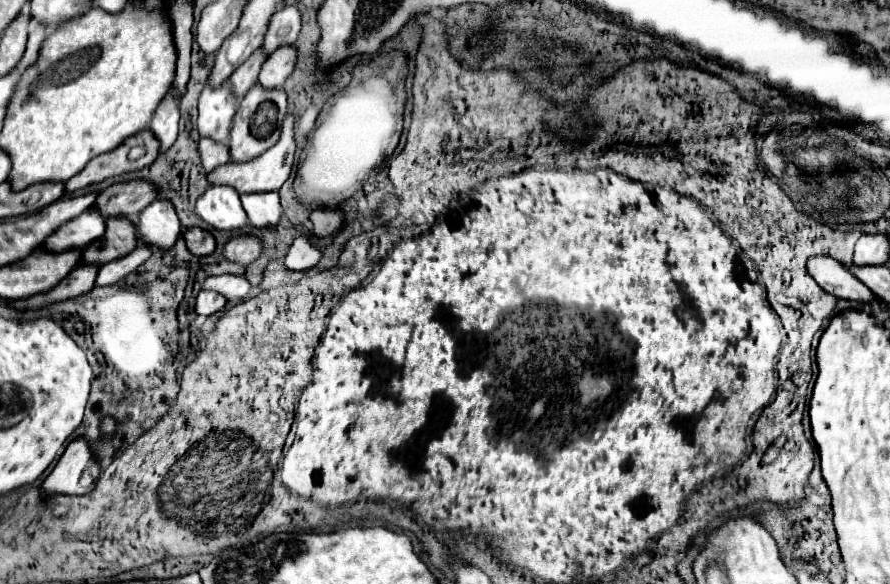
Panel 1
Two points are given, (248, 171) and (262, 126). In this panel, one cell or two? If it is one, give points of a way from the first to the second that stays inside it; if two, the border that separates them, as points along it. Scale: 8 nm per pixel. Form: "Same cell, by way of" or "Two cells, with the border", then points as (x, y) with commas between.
Two cells, with the border (230, 161), (248, 162), (253, 160), (253, 158), (257, 158), (257, 156), (266, 152), (269, 148), (272, 148), (279, 141), (282, 123), (288, 114)

